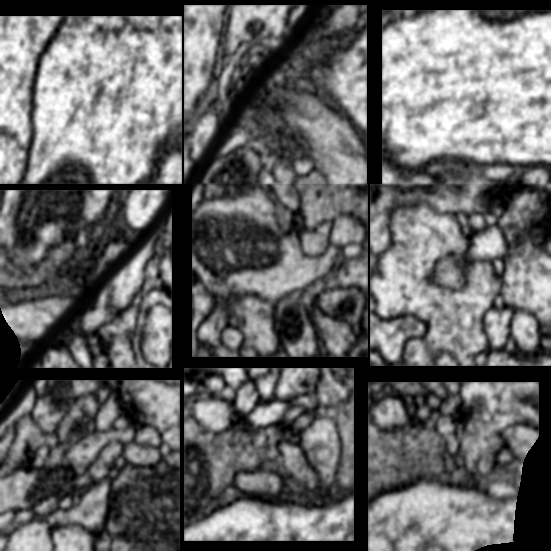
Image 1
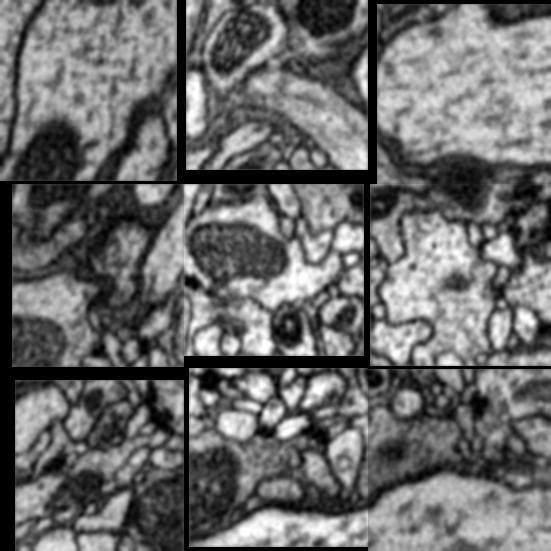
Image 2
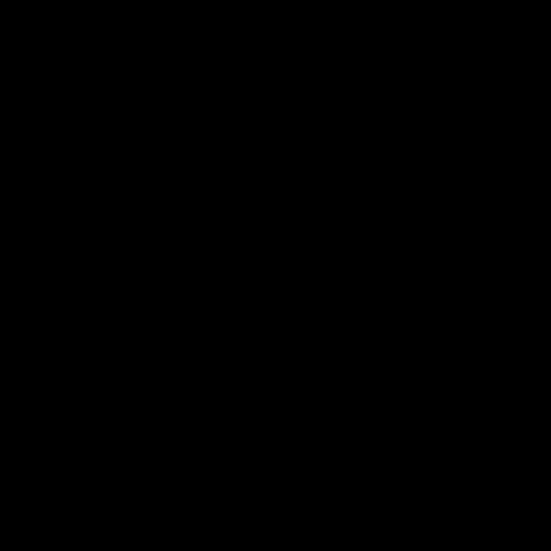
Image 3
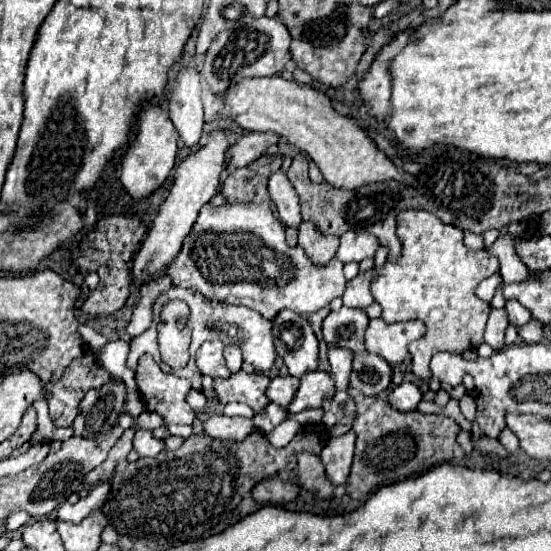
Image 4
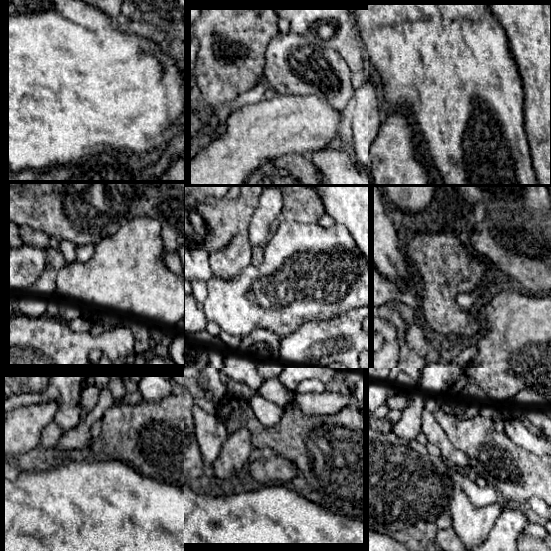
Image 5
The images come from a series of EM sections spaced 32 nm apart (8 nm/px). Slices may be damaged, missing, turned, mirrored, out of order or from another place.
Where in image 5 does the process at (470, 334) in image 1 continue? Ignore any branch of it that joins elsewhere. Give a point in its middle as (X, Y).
(127, 295)

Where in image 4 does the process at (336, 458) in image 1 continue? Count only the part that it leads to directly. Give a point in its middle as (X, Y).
(338, 455)

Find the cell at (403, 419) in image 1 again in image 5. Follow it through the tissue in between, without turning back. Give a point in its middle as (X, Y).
(152, 386)

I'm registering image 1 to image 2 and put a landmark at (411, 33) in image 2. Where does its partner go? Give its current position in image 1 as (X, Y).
(403, 28)

